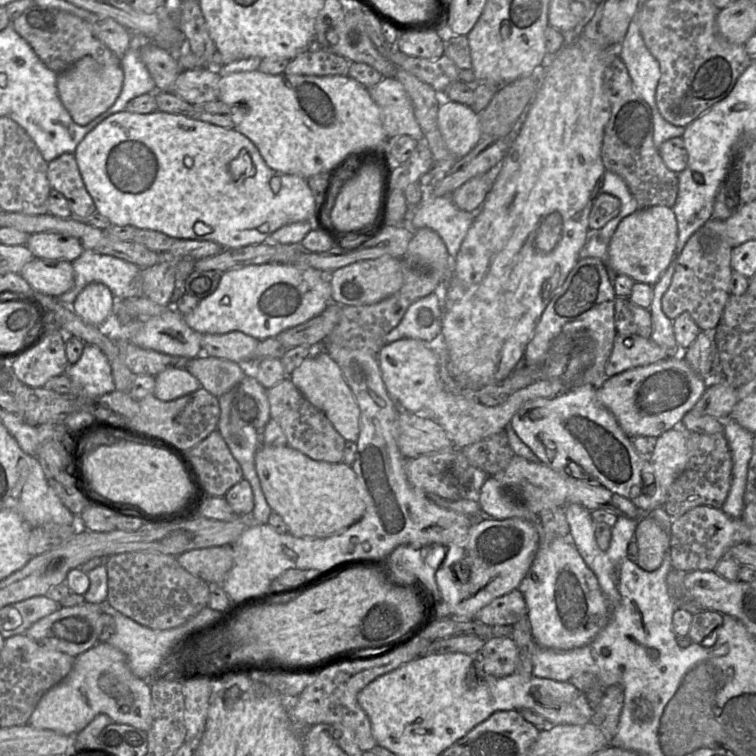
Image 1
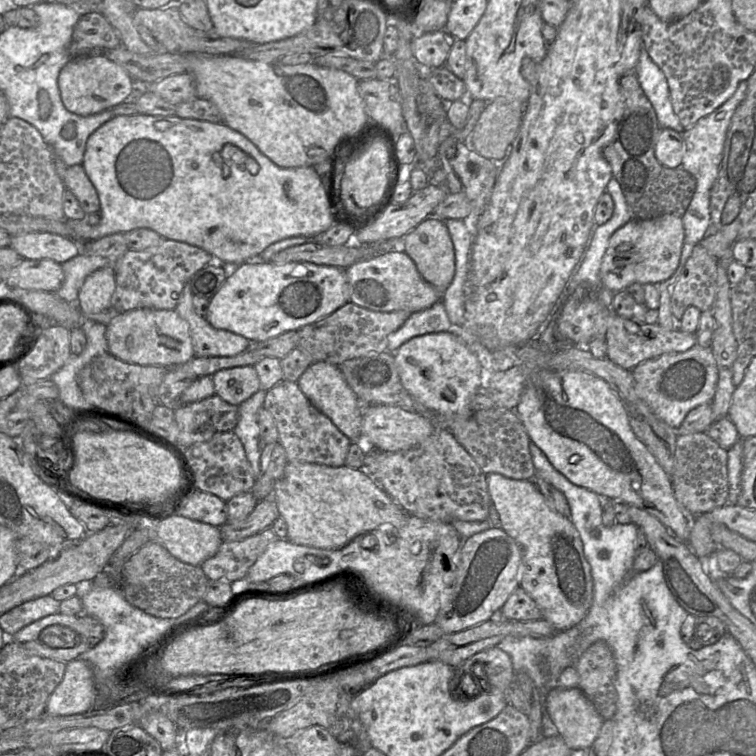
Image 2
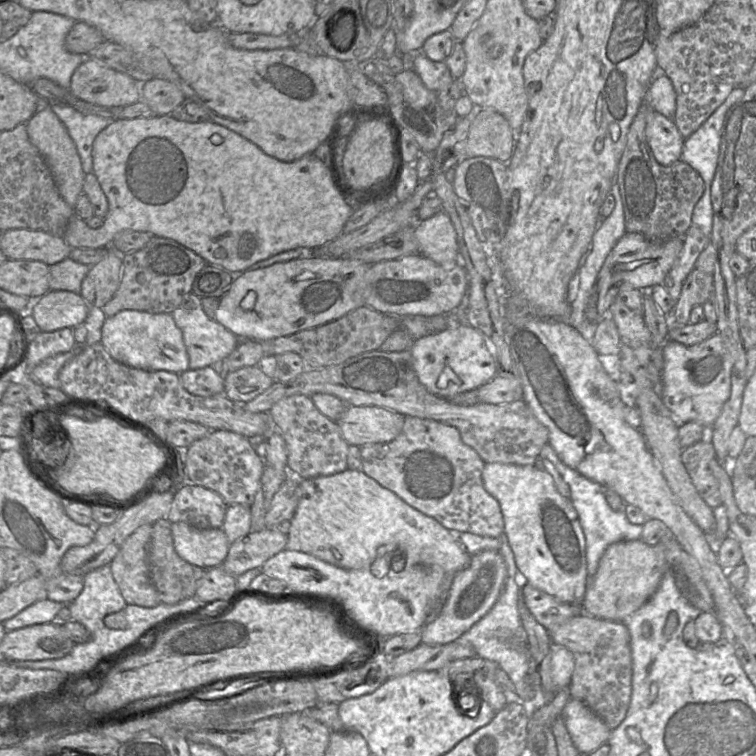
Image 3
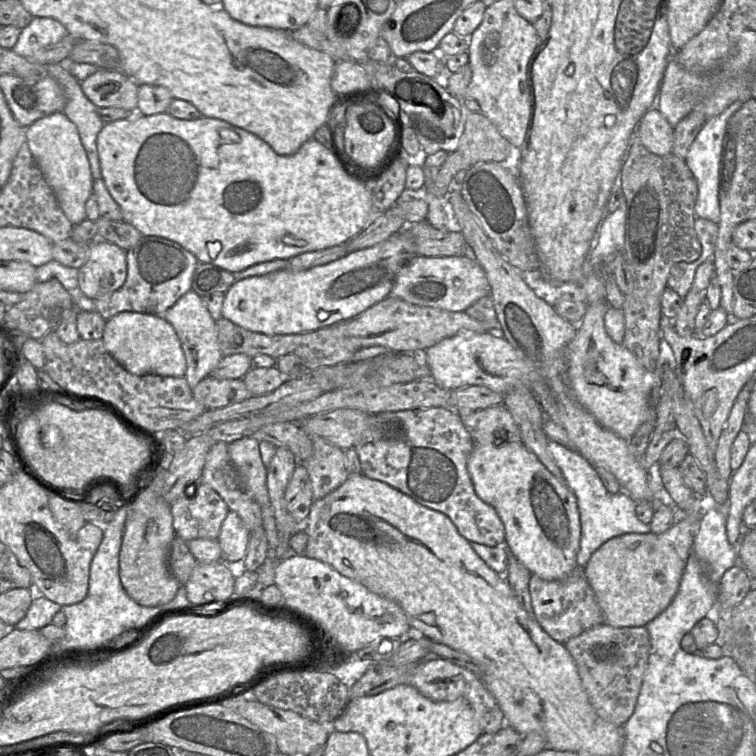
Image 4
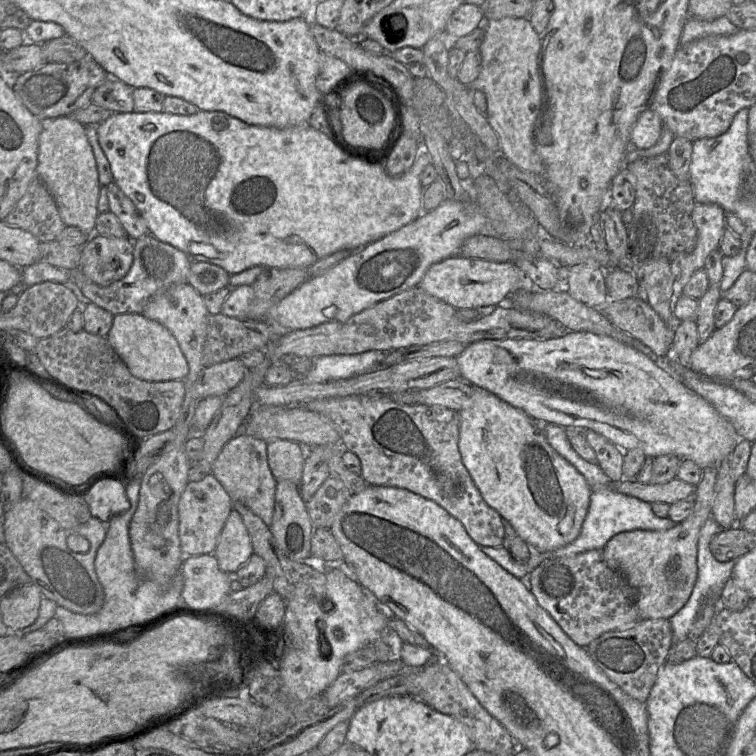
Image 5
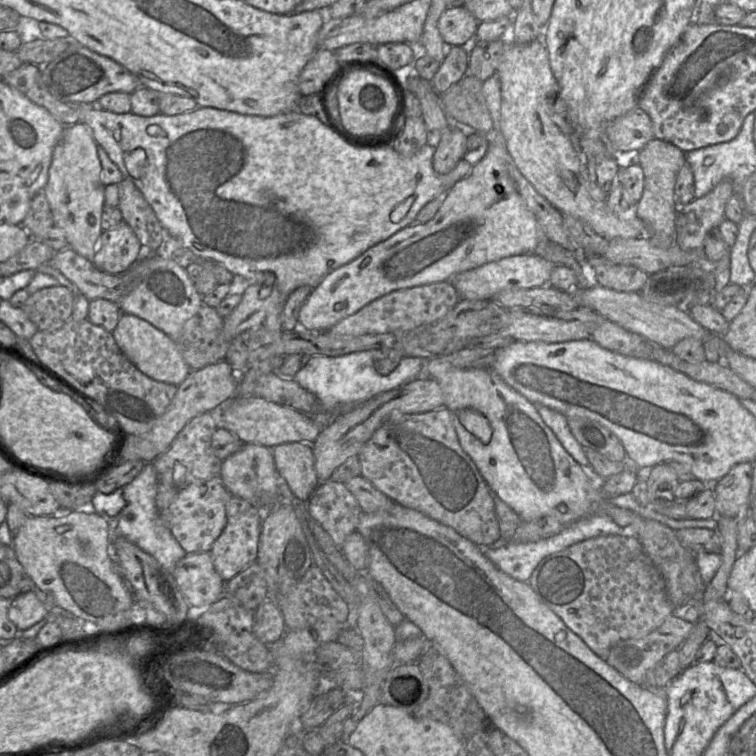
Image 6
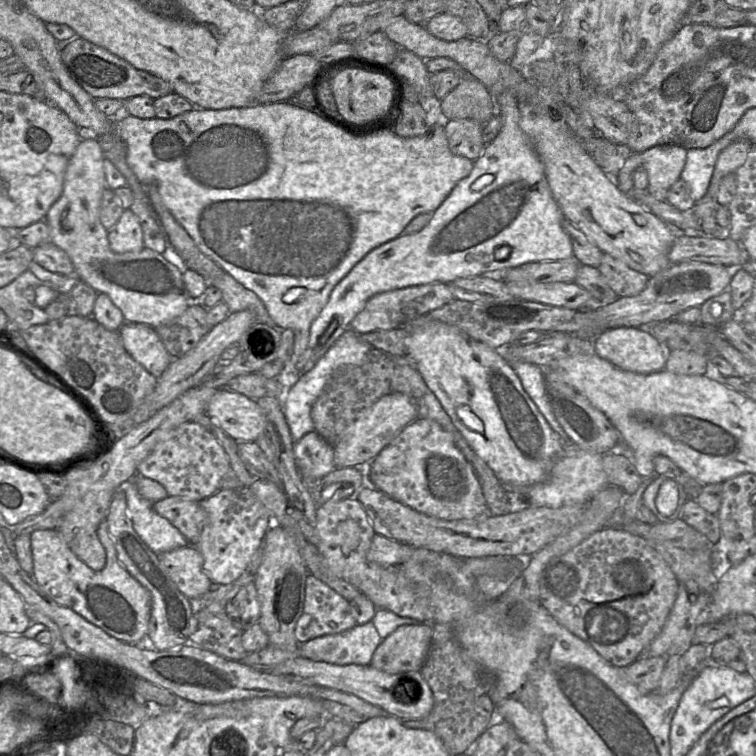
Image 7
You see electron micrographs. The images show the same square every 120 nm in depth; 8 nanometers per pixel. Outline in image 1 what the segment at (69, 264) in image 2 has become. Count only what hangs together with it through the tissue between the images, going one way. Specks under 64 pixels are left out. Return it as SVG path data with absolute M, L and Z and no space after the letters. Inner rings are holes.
M85 250L72 263L74 285L59 296L61 302L72 305L78 294L90 283L102 283L109 288L116 300L144 297L140 269L125 260Z

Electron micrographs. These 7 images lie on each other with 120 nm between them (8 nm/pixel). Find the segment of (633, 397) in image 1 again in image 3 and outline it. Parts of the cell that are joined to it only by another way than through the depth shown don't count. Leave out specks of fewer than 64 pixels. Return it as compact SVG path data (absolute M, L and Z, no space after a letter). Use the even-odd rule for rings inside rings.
M715 333L692 346L667 340L663 348L663 358L660 396L663 404L677 422L696 421L708 430L720 415L731 392L731 371L734 362L723 338Z

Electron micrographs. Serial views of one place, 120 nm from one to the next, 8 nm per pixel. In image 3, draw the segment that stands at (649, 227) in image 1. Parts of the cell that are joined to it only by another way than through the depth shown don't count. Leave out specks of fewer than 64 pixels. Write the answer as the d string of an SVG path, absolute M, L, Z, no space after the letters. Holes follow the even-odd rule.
M626 232L611 250L598 274L585 310L586 319L592 324L598 324L608 315L610 305L621 290L648 291L662 284L678 259L683 245L681 237L655 242L638 233Z

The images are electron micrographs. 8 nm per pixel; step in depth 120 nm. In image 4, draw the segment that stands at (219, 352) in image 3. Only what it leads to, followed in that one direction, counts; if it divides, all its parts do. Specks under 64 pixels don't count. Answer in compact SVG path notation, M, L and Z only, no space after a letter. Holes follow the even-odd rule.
M193 290L188 291L162 315L175 329L186 358L185 379L192 390L202 379L209 376L223 358L216 323L211 317L202 297Z

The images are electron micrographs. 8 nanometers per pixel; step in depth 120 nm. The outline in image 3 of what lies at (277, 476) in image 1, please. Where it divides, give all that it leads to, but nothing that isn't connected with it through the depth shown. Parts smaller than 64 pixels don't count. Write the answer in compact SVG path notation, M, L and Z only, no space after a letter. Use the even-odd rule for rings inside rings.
M347 468L340 473L330 476L319 476L299 481L299 500L295 514L290 520L290 530L287 534L287 545L285 547L286 550L310 554L324 562L343 569L369 569L377 557L386 554L395 547L402 550L399 557L403 560L403 564L406 564L407 560L410 560L412 563L417 563L426 567L437 566L440 567L444 571L446 577L450 579L452 579L457 572L464 569L471 559L471 555L461 545L455 533L443 527L435 519L426 516L409 506L396 494L381 486L377 481L366 475L362 470L352 470Z

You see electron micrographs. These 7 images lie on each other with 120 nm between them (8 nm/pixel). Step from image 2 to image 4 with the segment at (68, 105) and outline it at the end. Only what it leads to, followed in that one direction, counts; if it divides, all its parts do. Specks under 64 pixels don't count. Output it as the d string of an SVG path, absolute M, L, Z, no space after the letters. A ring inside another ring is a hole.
M98 69L80 83L89 101L99 108L137 112L138 85L117 70Z

